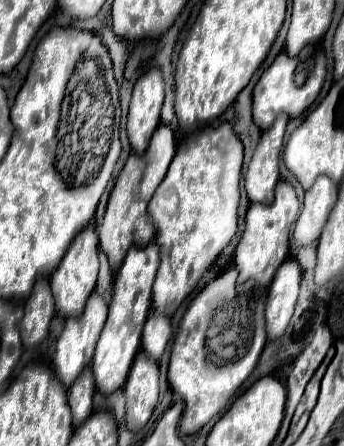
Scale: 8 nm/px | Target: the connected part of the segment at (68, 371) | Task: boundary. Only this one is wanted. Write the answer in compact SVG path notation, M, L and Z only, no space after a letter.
M96 292L90 294L90 300L86 302L86 308L82 312L80 318L68 318L66 320L66 326L58 338L58 344L56 344L56 354L54 354L54 372L58 376L58 380L64 384L64 386L70 386L76 376L82 372L82 368L86 364L90 364L92 360L92 354L94 354L94 348L96 348L96 342L98 342L98 336L100 336L100 330L106 322L106 314L108 314L108 302Z

